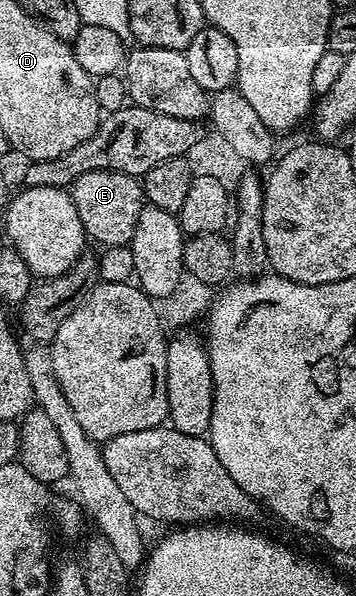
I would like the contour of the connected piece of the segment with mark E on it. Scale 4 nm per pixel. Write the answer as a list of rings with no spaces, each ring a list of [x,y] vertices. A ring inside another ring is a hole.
[[[89,171],[70,187],[73,205],[80,215],[87,237],[103,247],[129,245],[140,210],[145,203],[141,181],[118,171]]]

